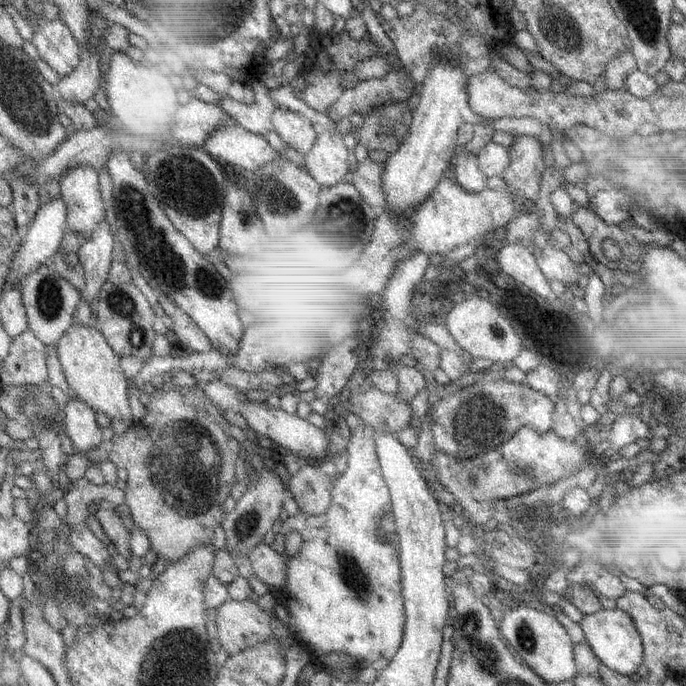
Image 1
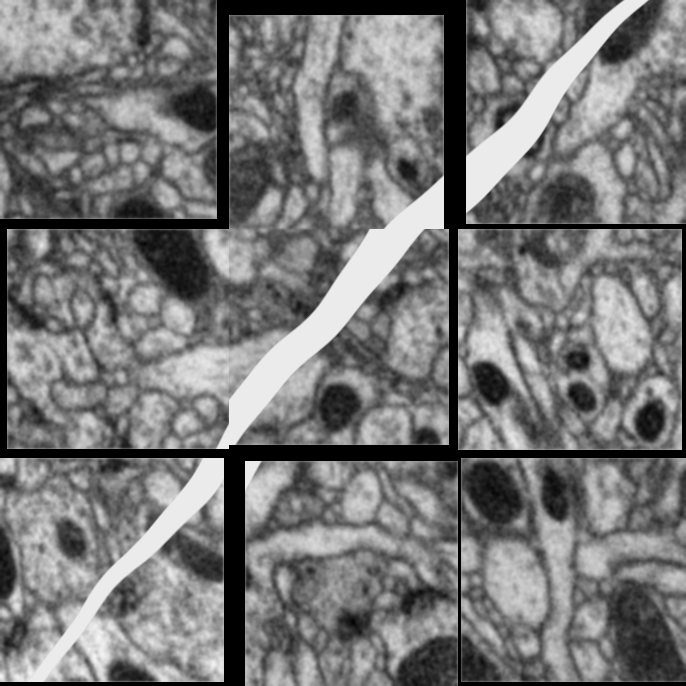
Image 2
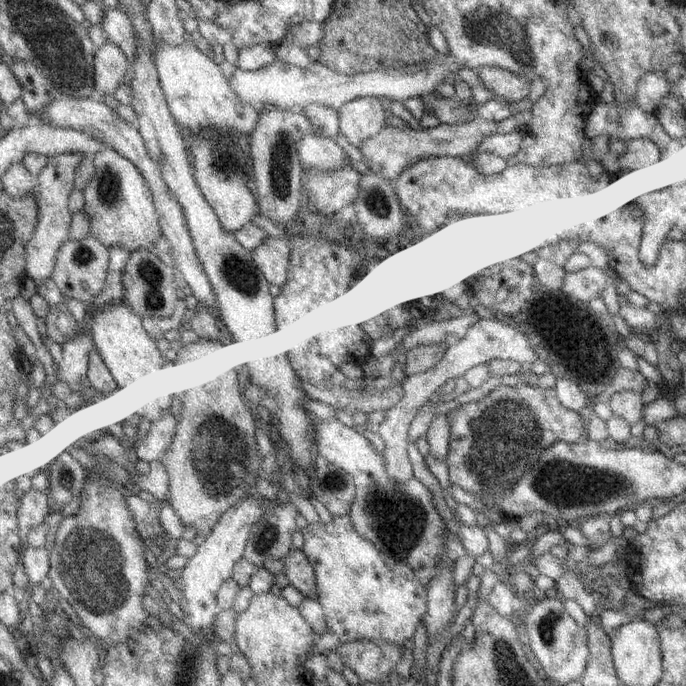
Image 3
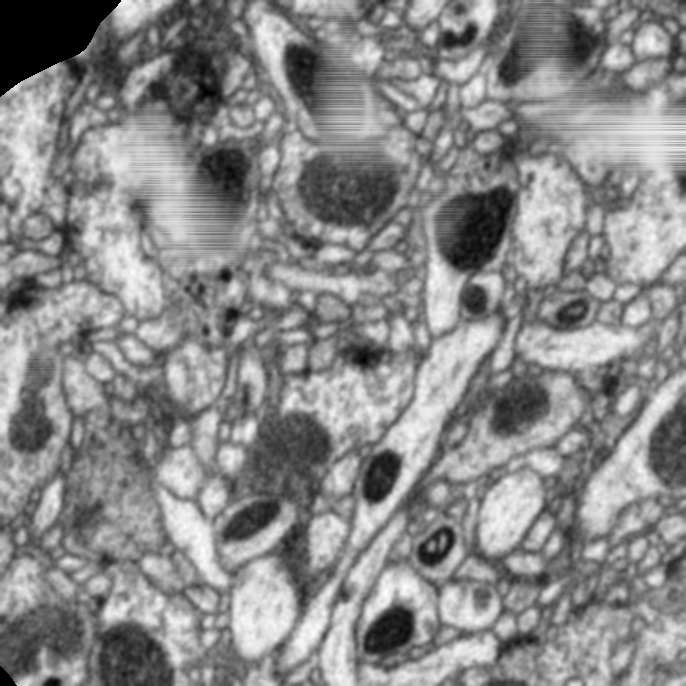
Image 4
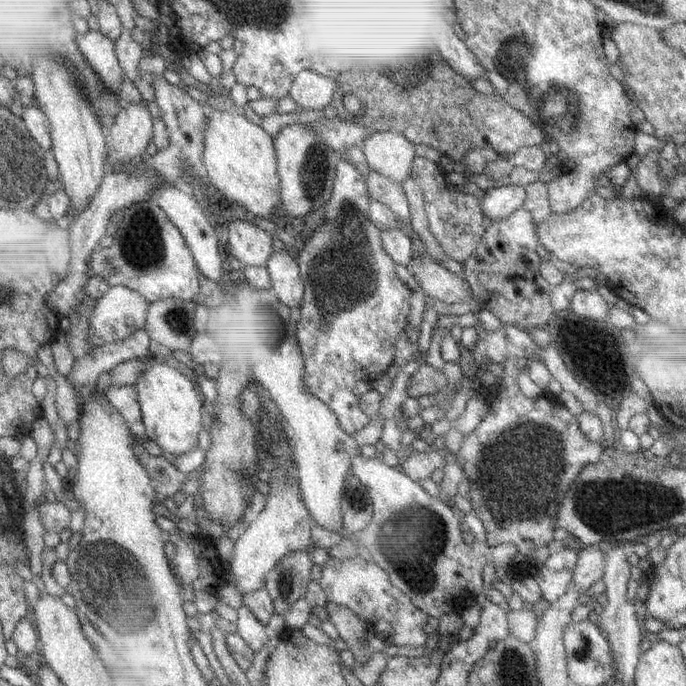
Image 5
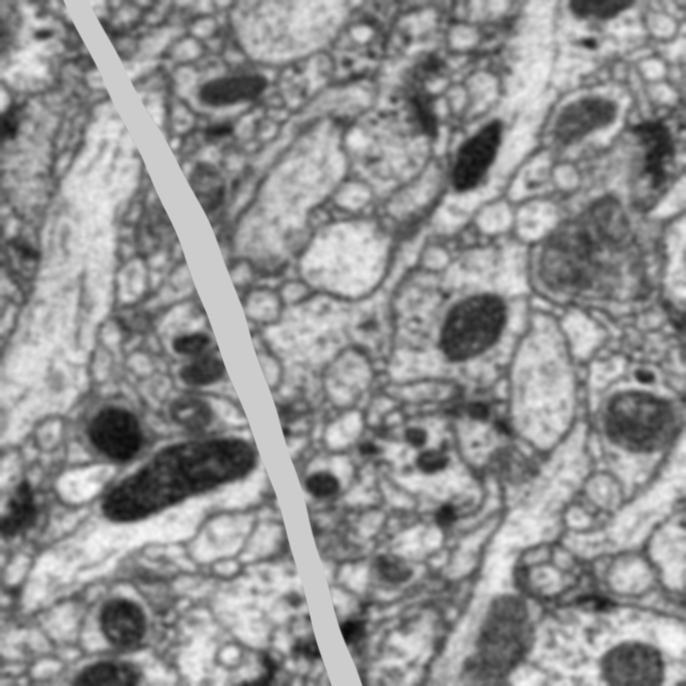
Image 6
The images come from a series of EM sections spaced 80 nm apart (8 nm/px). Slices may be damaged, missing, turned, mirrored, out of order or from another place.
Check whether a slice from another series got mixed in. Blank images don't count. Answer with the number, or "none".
6

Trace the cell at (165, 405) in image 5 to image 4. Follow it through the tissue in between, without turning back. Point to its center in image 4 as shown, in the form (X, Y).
(510, 503)

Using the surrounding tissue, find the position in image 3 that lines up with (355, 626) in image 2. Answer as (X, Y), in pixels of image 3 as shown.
(345, 1)

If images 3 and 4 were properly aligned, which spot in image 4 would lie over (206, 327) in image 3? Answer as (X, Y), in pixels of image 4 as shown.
(439, 479)

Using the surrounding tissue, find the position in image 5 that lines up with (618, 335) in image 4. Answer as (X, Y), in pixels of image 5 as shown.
(239, 595)

